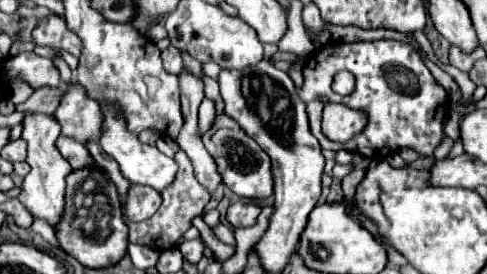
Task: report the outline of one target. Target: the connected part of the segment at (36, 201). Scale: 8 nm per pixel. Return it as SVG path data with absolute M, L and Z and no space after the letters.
M25 113L25 121L23 121L23 139L29 145L29 155L27 155L27 163L31 165L29 175L23 179L21 185L21 193L17 195L17 199L29 209L29 213L37 219L45 219L55 231L57 225L61 223L61 215L65 211L65 179L71 171L71 165L65 161L65 157L59 155L55 141L61 135L61 127L59 123L51 117L51 115L43 115L43 113Z

